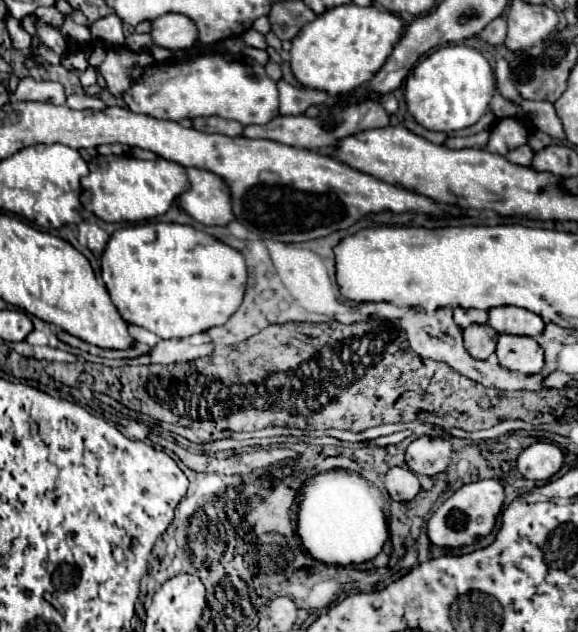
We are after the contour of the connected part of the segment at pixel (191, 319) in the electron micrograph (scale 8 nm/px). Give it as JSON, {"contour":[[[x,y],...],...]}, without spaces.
{"contour":[[[144,223],[116,229],[102,253],[102,281],[124,321],[140,325],[160,339],[188,337],[224,325],[240,307],[246,289],[244,255],[218,239],[180,223]]]}

